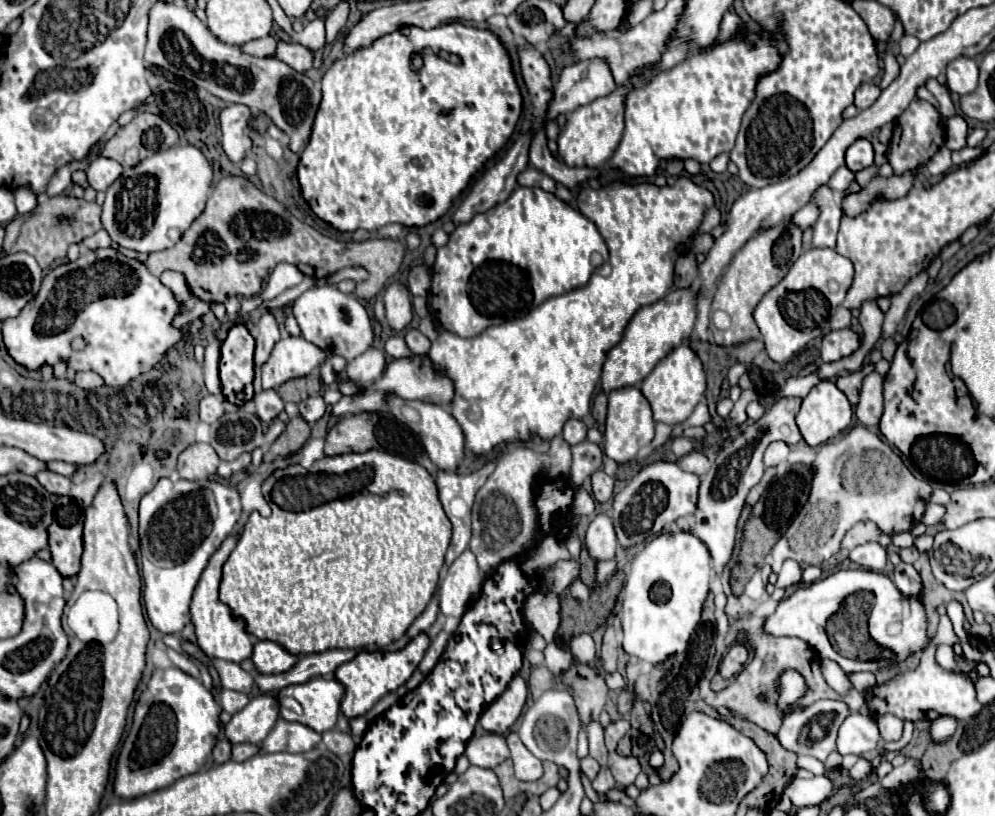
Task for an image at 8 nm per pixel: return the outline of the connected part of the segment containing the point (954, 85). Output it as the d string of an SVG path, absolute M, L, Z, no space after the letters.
M957 58L947 66L947 84L949 90L957 96L971 94L977 88L979 68L977 62L971 58Z

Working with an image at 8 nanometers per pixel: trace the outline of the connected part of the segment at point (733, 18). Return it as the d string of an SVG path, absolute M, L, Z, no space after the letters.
M727 12L721 20L721 34L717 36L717 40L713 40L713 44L721 44L721 40L729 40L729 36L737 32L737 28L741 28L741 18L737 18L737 14Z

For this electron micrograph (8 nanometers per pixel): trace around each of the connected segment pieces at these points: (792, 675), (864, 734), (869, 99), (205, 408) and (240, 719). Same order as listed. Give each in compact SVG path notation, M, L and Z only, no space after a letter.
M787 670L785 674L781 674L781 678L779 678L779 692L781 692L779 706L785 710L785 714L793 712L795 708L801 708L797 704L797 700L805 694L805 682L799 676L799 672Z
M853 714L841 724L839 738L837 738L837 750L841 756L845 754L861 756L861 754L875 750L879 740L881 736L877 730L877 722L873 718Z
M861 84L857 88L857 92L855 92L855 106L859 110L865 110L879 98L879 94L881 94L879 86L875 86L875 84Z
M205 396L203 400L201 400L201 412L199 412L199 416L201 416L201 420L203 422L207 422L207 424L213 424L213 422L217 422L221 416L223 416L223 402L217 398L217 396Z
M259 694L249 700L249 704L231 716L223 726L225 738L231 744L261 744L271 732L275 720L279 718L279 704L271 694Z

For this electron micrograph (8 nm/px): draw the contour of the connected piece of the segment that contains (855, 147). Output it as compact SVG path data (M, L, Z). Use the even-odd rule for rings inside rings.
M859 138L855 140L849 148L847 148L847 156L845 156L845 164L851 172L859 172L867 166L873 164L873 146L867 138Z

